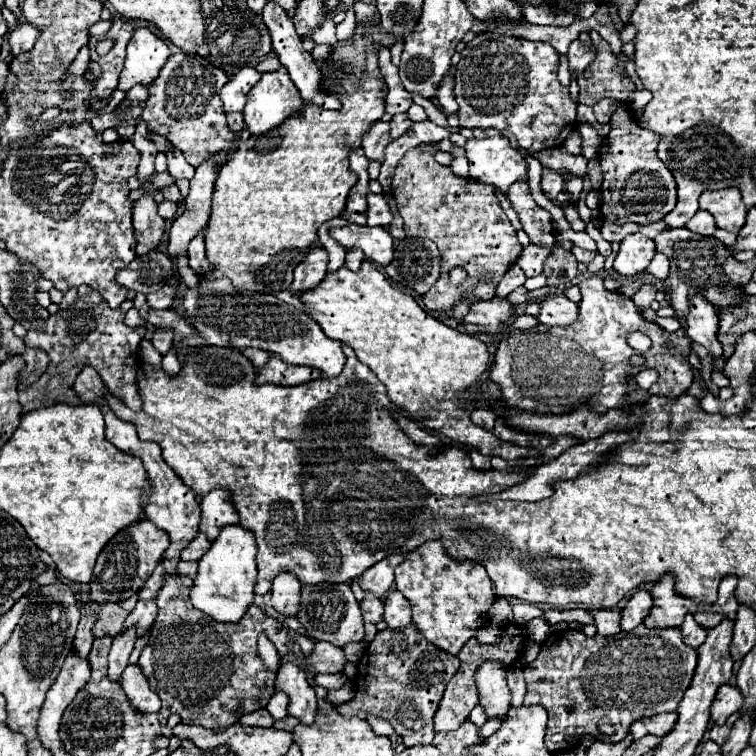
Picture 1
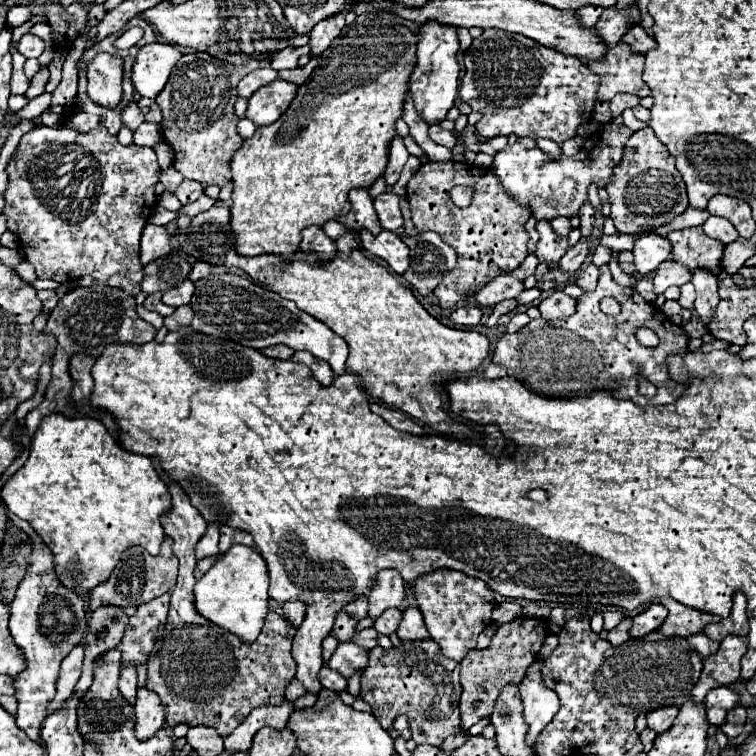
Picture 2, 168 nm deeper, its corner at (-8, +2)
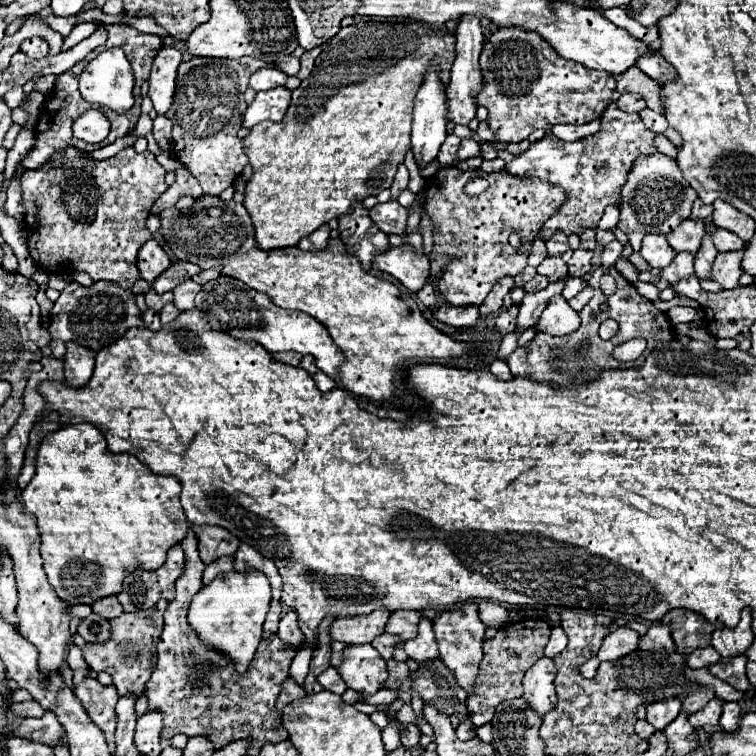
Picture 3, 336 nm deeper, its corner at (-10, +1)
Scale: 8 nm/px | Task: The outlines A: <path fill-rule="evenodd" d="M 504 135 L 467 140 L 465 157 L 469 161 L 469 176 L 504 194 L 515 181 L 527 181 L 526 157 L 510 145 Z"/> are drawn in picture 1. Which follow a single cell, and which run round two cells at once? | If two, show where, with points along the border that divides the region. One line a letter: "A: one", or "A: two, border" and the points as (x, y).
A: one

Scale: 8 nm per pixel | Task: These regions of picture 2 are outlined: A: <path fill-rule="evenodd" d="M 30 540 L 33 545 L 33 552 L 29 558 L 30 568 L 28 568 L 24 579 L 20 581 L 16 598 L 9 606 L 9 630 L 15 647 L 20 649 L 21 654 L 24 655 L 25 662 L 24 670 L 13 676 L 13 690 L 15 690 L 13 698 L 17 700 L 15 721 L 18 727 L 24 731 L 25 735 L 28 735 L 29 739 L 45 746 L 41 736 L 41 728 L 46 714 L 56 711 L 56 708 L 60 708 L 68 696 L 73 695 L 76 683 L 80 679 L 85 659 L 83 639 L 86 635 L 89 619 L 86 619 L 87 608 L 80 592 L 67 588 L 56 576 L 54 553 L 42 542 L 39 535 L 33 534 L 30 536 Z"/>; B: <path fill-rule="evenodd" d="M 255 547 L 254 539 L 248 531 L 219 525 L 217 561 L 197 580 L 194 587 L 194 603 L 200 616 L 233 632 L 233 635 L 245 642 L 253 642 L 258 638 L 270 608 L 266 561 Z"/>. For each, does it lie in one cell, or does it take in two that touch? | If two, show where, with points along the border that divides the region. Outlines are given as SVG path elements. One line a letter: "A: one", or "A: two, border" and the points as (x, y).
A: two, border (82, 642), (80, 641), (60, 663), (55, 694), (47, 705), (48, 713)
B: two, border (254, 547), (235, 542), (219, 554)

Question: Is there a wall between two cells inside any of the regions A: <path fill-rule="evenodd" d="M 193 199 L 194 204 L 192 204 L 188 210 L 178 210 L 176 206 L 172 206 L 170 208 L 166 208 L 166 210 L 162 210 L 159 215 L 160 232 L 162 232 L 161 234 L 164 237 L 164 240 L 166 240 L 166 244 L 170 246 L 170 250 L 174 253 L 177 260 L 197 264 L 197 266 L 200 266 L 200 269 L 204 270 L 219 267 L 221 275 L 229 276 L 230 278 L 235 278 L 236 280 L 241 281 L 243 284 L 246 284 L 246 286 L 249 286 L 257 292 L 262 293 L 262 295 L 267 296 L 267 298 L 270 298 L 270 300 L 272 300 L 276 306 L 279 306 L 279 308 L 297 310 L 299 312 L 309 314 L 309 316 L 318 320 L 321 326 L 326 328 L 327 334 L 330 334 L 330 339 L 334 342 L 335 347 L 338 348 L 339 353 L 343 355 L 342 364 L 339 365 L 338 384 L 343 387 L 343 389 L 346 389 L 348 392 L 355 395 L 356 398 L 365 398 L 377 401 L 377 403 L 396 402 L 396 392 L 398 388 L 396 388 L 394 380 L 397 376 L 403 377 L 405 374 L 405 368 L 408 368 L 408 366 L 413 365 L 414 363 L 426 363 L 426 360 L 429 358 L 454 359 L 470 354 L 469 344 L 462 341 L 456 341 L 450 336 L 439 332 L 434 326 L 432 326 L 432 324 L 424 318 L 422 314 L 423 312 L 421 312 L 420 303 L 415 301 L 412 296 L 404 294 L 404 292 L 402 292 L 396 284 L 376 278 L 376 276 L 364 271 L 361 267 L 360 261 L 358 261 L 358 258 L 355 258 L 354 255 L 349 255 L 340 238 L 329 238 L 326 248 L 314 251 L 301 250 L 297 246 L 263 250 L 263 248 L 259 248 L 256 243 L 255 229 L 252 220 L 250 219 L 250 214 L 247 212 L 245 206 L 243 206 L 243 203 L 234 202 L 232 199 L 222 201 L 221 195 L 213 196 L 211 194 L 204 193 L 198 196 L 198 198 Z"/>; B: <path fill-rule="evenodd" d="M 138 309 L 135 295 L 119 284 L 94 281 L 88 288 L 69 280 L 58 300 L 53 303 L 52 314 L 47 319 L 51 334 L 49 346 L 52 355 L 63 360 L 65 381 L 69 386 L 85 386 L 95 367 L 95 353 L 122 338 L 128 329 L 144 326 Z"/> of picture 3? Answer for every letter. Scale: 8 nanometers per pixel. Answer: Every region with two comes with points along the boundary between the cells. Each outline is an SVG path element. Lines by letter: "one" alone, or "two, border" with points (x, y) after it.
A: one
B: two, border (95, 352), (89, 347), (70, 340), (65, 345), (63, 359)

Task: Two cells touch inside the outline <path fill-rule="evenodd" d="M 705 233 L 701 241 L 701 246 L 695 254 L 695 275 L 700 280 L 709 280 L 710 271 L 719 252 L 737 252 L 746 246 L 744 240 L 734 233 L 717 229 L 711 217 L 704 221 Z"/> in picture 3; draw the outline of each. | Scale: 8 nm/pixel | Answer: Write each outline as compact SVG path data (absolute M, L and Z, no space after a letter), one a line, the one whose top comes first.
M711 217L706 218L704 221L705 233L701 241L701 246L695 254L695 275L700 280L709 280L710 271L719 254L713 242L712 235L716 232L716 227L713 225Z
M716 228L716 232L714 232L712 238L718 253L737 252L738 250L743 250L743 248L746 246L746 242L739 239L739 236L736 236L734 233L723 229Z

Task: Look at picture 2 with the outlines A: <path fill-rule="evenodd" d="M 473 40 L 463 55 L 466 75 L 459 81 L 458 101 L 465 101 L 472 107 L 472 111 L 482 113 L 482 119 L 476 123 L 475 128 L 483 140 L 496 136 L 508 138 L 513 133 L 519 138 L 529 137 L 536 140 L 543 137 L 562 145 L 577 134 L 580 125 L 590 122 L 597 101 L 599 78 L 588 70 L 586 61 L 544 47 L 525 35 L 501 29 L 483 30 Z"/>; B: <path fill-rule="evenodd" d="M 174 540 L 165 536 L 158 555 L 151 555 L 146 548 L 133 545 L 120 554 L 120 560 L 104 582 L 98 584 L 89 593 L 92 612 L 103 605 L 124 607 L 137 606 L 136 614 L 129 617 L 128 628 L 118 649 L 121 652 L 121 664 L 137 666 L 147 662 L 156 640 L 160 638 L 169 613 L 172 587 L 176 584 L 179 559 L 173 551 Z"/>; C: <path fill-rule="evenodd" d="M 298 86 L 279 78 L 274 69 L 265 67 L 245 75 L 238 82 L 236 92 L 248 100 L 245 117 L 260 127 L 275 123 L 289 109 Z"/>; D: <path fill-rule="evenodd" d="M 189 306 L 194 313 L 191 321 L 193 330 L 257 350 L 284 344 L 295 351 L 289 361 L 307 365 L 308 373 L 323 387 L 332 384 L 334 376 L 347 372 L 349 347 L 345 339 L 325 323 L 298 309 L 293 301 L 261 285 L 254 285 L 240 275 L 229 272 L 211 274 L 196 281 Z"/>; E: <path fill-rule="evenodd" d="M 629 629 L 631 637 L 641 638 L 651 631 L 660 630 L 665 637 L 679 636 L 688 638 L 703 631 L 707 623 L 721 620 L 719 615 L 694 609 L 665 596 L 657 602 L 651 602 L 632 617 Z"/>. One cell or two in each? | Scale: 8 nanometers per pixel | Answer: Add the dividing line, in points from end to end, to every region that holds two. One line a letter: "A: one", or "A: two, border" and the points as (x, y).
A: one
B: two, border (168, 592), (155, 596), (137, 606)
C: two, border (279, 78), (262, 86), (249, 100)
D: two, border (295, 352), (307, 351), (322, 359), (335, 375)
E: two, border (658, 600), (667, 610), (667, 614), (659, 625), (659, 629)

